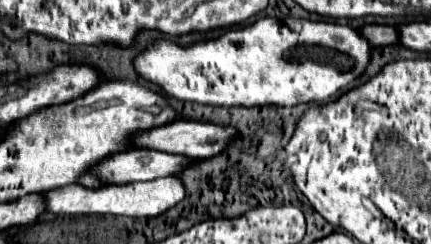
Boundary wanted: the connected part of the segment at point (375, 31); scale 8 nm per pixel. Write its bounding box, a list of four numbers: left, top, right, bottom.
[358,25,398,47]

